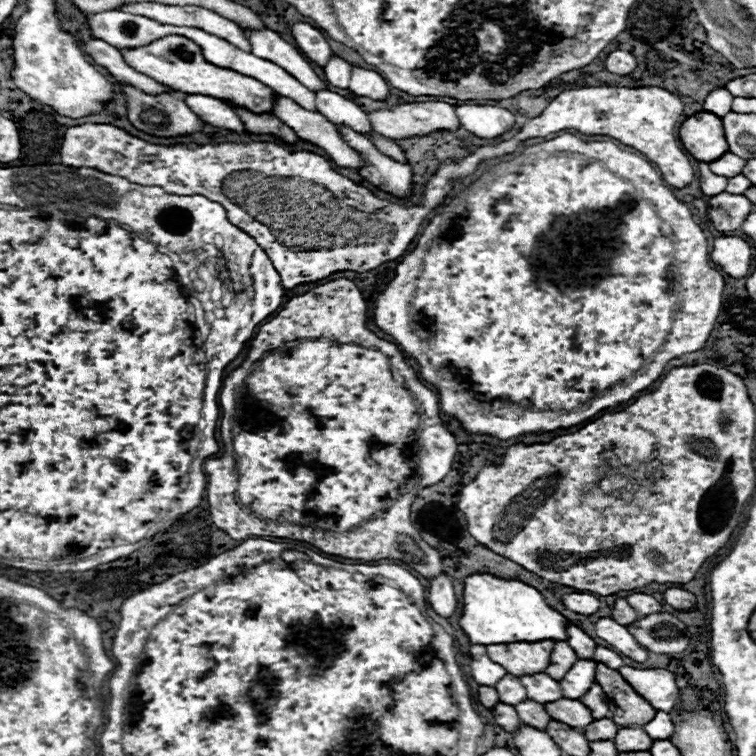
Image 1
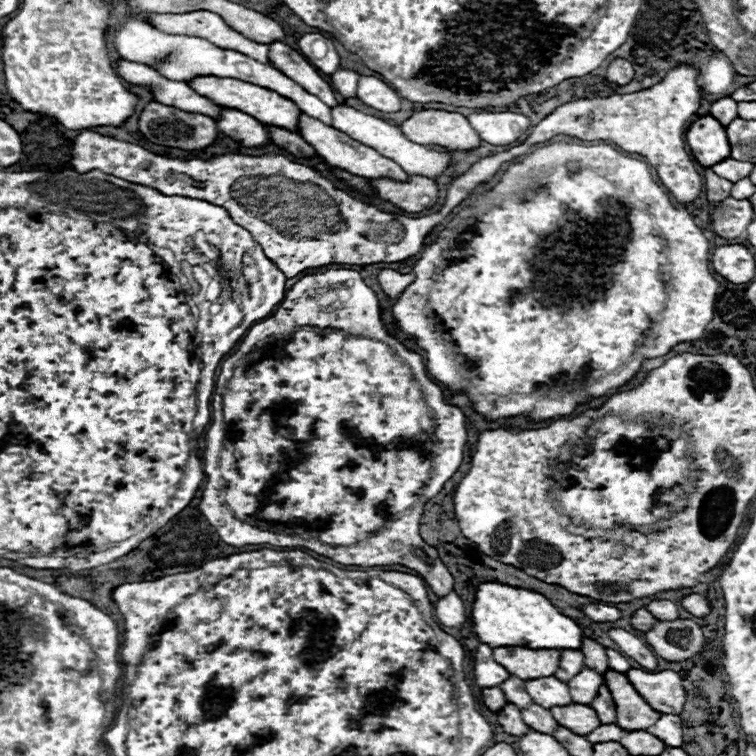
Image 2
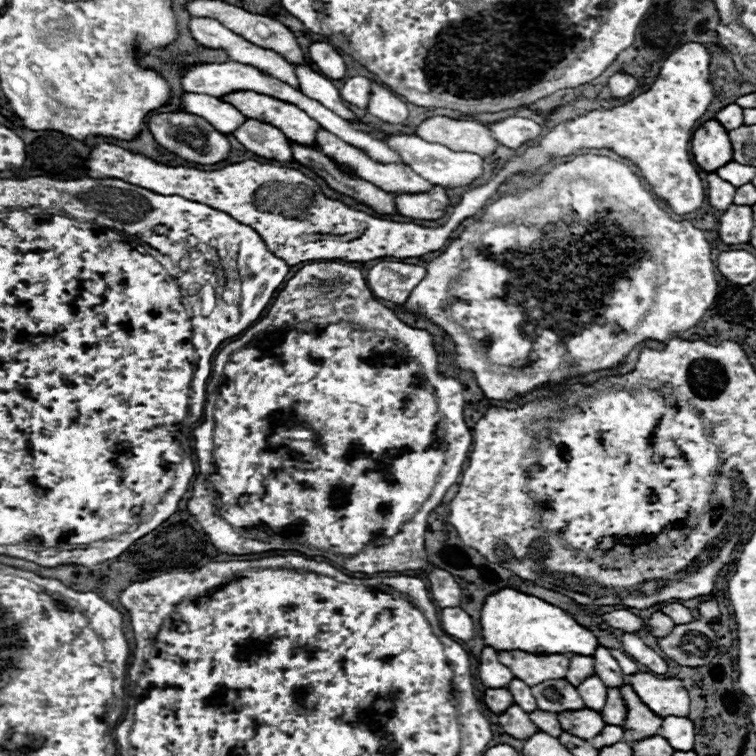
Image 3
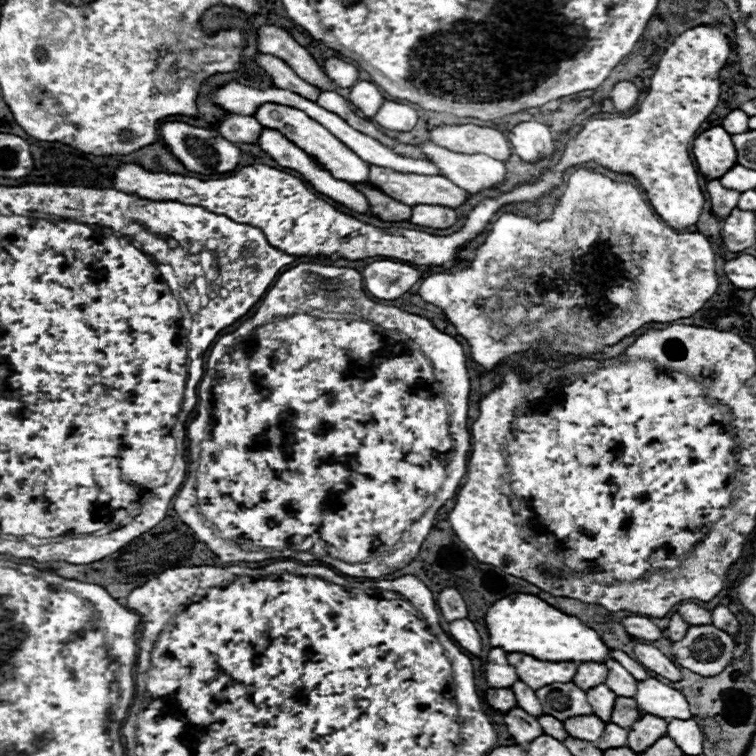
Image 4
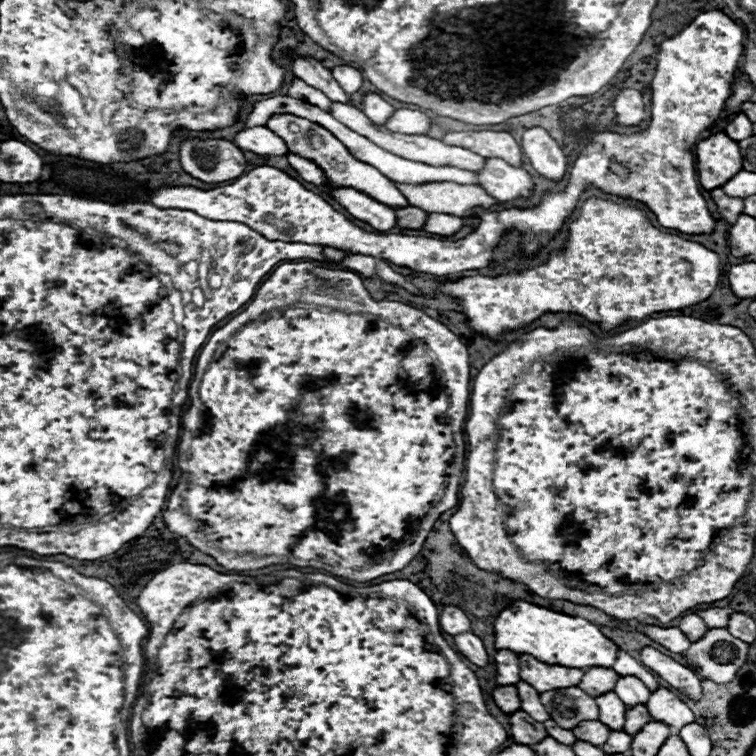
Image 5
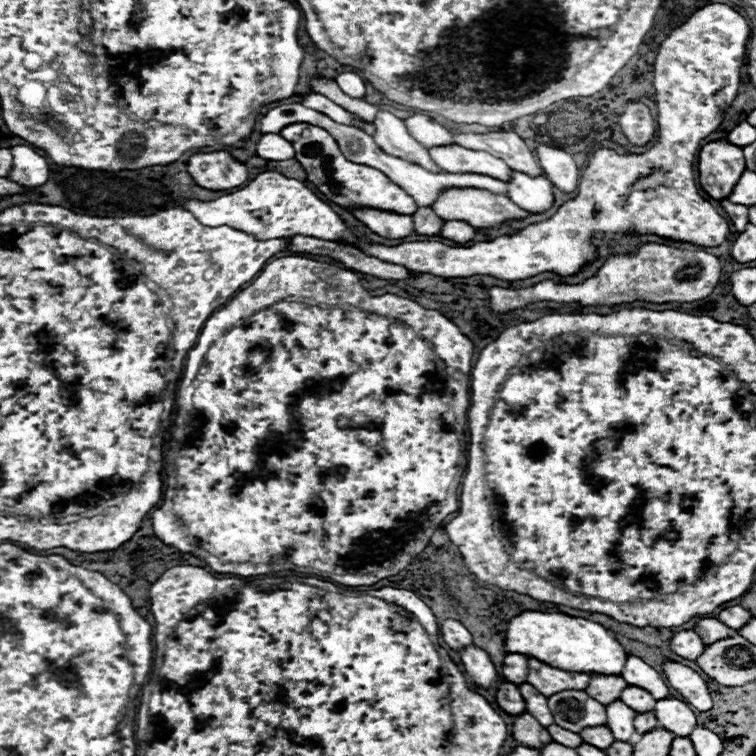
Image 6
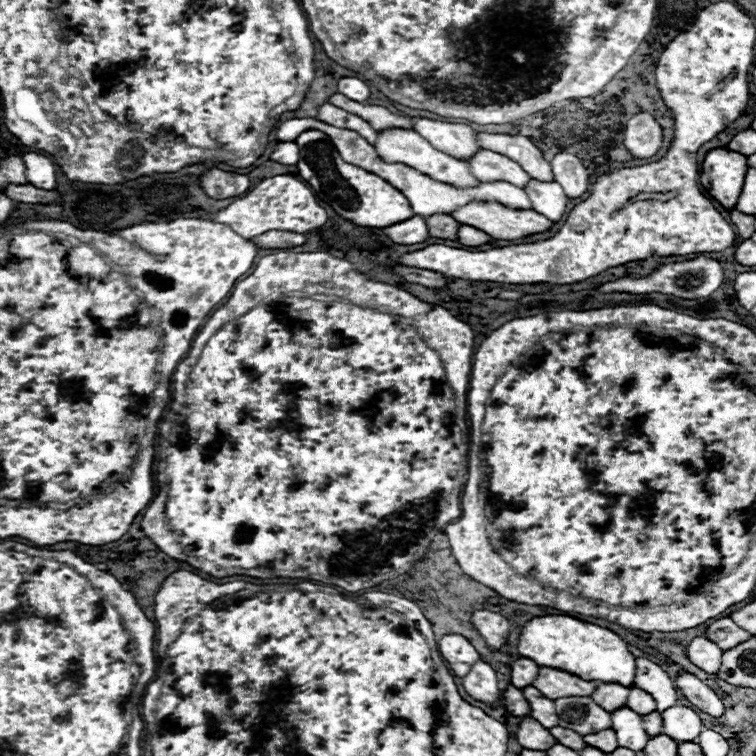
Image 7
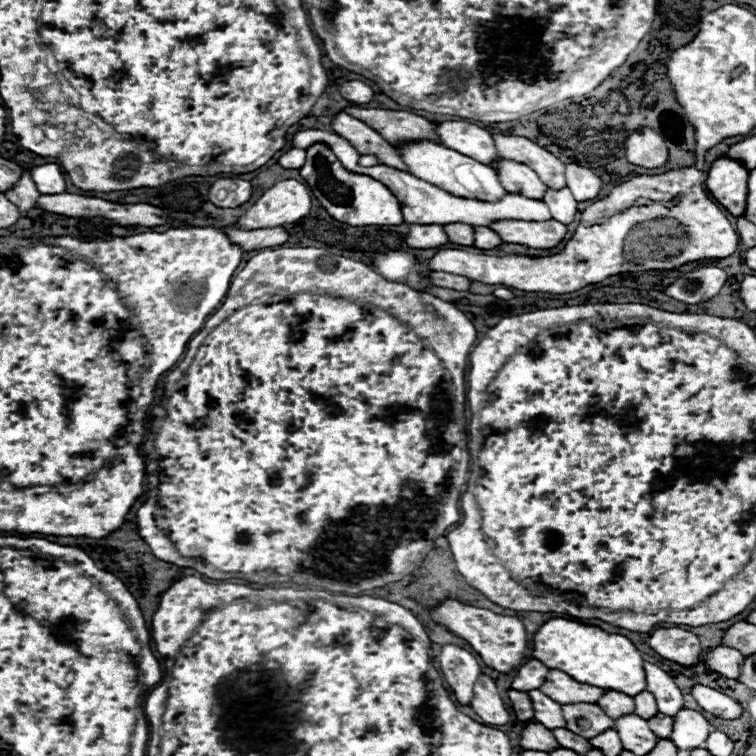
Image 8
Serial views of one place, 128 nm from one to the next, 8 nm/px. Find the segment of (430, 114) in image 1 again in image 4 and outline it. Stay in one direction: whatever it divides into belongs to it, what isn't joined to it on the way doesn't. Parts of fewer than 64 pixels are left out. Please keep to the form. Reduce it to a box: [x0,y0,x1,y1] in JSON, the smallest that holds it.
[430,124,510,160]

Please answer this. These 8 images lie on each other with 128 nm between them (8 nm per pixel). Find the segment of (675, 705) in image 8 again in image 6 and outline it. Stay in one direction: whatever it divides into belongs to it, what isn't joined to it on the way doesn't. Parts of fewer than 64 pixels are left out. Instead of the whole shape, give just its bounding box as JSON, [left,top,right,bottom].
[620,656,710,710]

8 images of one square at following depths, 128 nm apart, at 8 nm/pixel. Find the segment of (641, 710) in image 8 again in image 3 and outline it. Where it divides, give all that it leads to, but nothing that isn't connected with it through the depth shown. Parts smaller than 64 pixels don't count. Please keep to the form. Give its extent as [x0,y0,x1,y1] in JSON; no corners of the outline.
[594,646,626,688]

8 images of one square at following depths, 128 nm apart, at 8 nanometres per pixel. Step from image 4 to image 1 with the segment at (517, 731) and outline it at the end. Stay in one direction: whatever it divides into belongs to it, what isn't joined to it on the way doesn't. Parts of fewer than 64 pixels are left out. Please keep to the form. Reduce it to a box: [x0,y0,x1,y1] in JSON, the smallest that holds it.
[492,702,522,732]

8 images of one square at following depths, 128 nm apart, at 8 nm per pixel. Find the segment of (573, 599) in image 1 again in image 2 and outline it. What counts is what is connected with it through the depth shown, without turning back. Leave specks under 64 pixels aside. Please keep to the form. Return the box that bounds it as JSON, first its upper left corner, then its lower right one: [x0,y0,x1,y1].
[580,602,620,622]

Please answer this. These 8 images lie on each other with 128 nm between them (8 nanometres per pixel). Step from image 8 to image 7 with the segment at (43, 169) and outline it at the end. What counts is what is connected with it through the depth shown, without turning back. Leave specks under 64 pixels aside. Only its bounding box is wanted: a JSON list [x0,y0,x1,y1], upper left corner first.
[22,152,56,190]

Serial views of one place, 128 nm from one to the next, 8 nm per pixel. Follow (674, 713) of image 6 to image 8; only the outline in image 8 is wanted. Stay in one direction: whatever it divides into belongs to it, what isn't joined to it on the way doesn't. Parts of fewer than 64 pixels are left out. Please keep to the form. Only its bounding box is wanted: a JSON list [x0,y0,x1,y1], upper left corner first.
[670,708,712,752]

